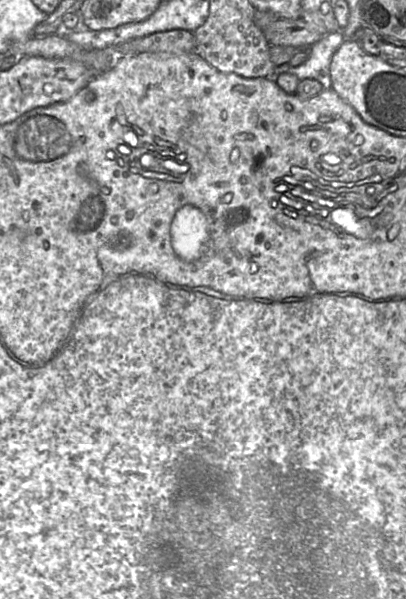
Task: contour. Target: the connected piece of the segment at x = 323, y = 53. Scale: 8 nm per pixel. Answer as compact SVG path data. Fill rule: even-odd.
M335 30L320 40L311 44L308 48L308 58L297 66L288 63L275 66L270 78L276 81L281 73L290 73L299 80L311 78L319 81L323 88L330 87L330 62L334 52L345 40L342 30Z

